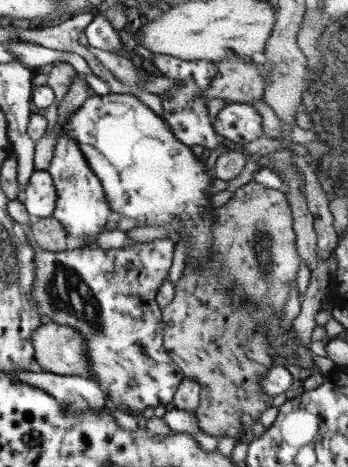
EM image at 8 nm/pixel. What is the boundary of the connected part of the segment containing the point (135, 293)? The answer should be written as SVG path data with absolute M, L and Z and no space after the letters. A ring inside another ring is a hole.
M24 225L24 233L27 242L29 242L29 246L31 246L33 252L35 252L35 279L34 284L32 285L32 299L36 301L43 322L54 322L59 325L74 327L80 335L86 339L86 357L88 357L88 361L90 361L92 373L96 375L96 382L104 391L104 394L108 395L116 405L126 405L127 409L130 409L130 411L140 413L143 412L146 407L153 406L156 408L159 405L165 406L167 403L171 402L184 375L181 368L170 358L170 354L168 354L165 349L163 343L164 329L161 321L162 309L155 301L155 295L157 295L157 291L159 291L159 287L161 287L163 280L168 276L169 268L171 267L171 262L175 253L175 243L169 239L155 239L155 241L149 241L149 243L140 243L140 245L135 245L135 247L123 247L123 249L109 250L100 249L98 246L77 248L71 245L68 250L52 253L37 247L37 243L35 243L31 235L30 226L31 225Z

